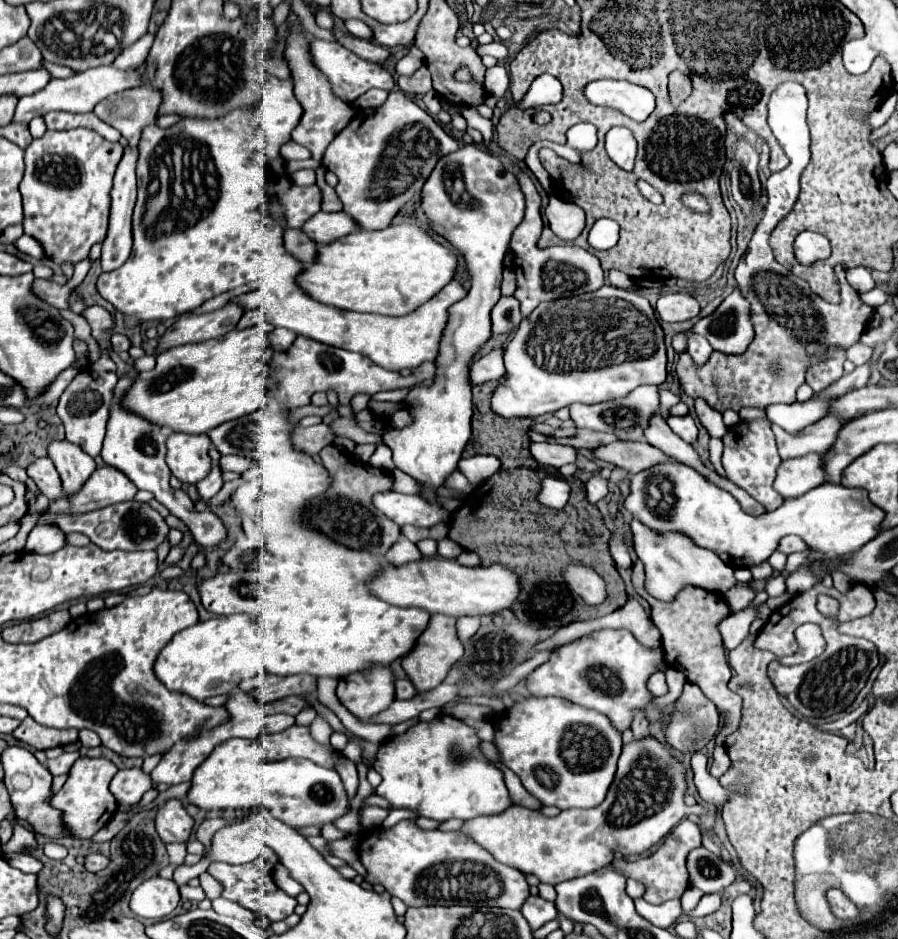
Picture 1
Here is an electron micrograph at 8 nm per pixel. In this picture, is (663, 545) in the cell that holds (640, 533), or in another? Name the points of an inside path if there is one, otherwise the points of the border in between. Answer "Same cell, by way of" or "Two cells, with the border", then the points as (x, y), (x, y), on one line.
Same cell, by way of (653, 539)

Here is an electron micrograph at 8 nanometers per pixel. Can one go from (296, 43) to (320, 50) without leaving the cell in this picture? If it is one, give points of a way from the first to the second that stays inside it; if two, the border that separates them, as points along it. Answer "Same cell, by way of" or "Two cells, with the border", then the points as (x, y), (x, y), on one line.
Two cells, with the border (311, 39), (309, 42), (311, 62), (319, 72), (322, 72), (327, 77), (334, 95), (337, 95), (338, 99), (343, 99), (351, 105)

